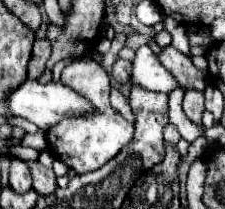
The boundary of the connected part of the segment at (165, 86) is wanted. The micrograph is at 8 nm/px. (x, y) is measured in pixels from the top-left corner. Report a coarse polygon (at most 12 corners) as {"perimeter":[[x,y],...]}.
{"perimeter":[[147,45],[137,49],[129,83],[171,93],[177,79]]}

